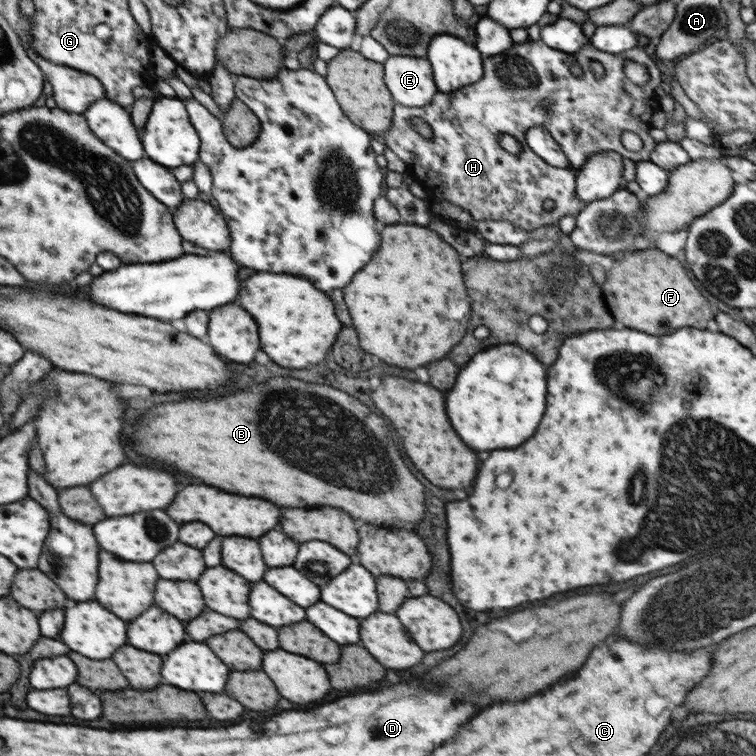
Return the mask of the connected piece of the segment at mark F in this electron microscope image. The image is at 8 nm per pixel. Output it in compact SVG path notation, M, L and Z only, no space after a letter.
M656 248L633 249L616 257L613 266L606 271L601 295L618 322L634 330L644 330L646 334L672 334L684 326L704 330L708 320L714 318L710 302L692 284L684 266Z

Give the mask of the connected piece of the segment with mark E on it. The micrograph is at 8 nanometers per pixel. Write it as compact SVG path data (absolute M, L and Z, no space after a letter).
M390 55L384 62L384 82L395 102L412 108L430 104L438 92L427 58Z

